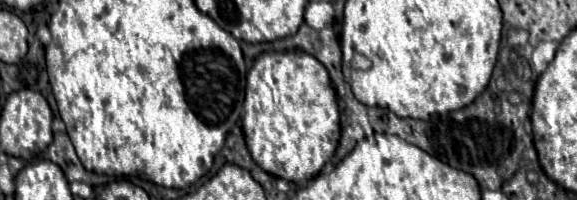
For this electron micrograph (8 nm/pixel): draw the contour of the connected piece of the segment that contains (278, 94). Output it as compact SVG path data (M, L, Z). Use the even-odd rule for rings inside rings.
M301 51L289 53L267 53L259 55L247 75L245 87L245 117L242 122L245 141L253 161L267 171L285 181L307 181L321 171L321 167L331 159L339 145L341 129L339 129L339 107L335 99L335 91L331 87L331 79L327 69L311 55Z

